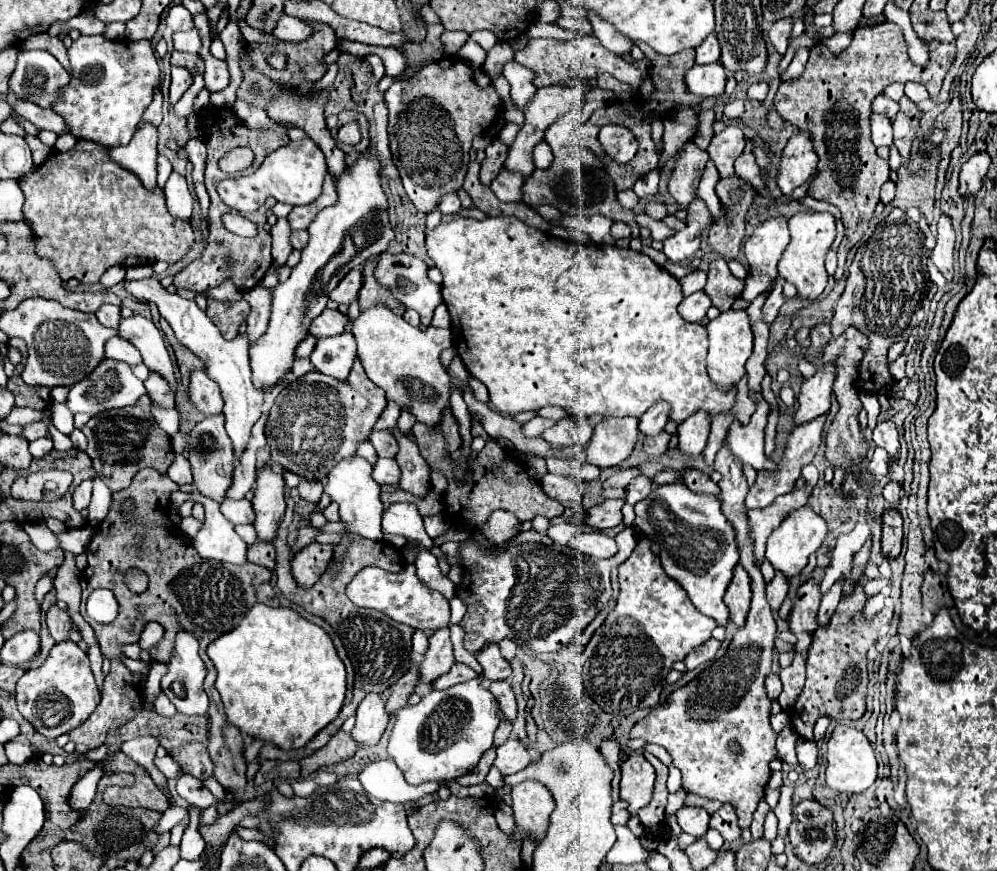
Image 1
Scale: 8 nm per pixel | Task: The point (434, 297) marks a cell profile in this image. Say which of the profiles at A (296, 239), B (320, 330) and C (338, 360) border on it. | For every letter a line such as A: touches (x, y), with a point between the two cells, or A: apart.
A: apart
B: apart
C: apart

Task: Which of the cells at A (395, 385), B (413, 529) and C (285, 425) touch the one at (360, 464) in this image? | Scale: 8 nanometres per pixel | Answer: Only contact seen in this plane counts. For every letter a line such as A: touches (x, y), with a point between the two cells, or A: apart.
A: apart
B: touches (381, 523)
C: touches (336, 463)

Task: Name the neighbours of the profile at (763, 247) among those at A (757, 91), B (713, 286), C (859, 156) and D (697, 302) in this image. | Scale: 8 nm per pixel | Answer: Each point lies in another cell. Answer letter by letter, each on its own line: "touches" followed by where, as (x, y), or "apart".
A: apart
B: touches (744, 288)
C: apart
D: apart

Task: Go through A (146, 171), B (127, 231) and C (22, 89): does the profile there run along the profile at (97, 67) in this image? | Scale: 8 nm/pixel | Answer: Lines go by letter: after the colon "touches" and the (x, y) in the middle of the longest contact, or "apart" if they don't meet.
A: touches (127, 143)
B: touches (94, 141)
C: touches (61, 91)

